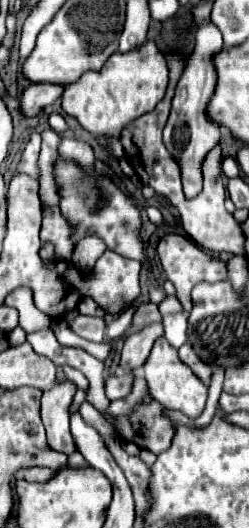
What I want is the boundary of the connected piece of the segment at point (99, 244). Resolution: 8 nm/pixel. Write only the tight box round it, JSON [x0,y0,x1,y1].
[71,236,107,272]

